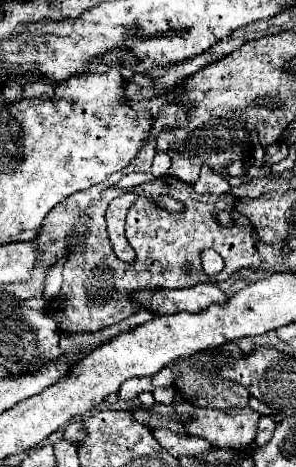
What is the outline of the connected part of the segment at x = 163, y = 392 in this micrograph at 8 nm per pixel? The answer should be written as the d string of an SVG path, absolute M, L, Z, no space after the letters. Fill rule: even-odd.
M157 387L153 391L153 397L155 397L155 401L161 401L161 403L173 403L175 391L173 391L173 387Z

